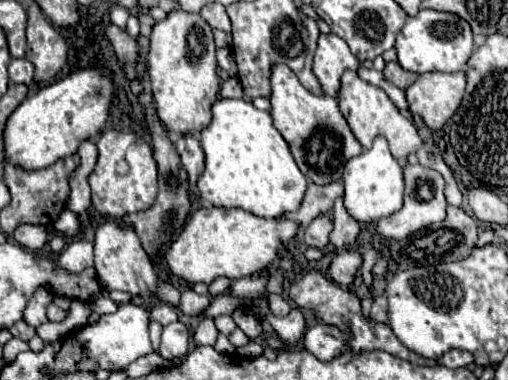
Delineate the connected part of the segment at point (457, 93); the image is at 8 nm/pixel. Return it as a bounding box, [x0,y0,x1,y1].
[406,71,466,129]

